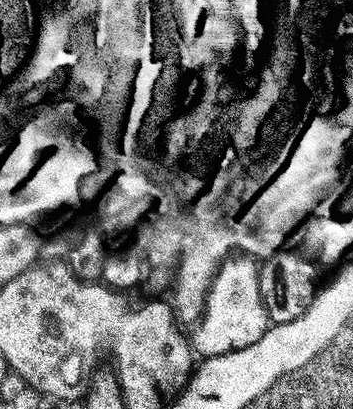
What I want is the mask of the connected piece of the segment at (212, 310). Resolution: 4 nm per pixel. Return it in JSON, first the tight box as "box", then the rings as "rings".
{"box":[190,255,270,358],"rings":[[[232,255],[222,262],[210,283],[203,305],[202,316],[195,324],[190,342],[194,351],[203,358],[228,354],[256,343],[270,324],[260,299],[258,266],[255,258]]]}

